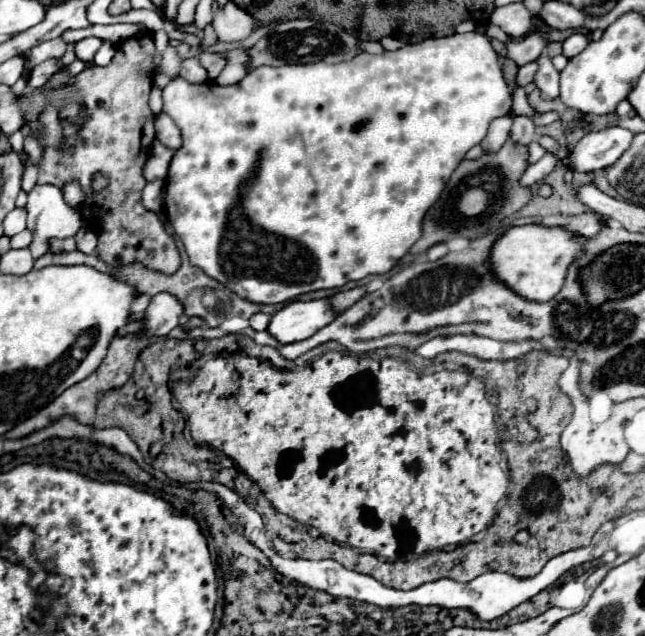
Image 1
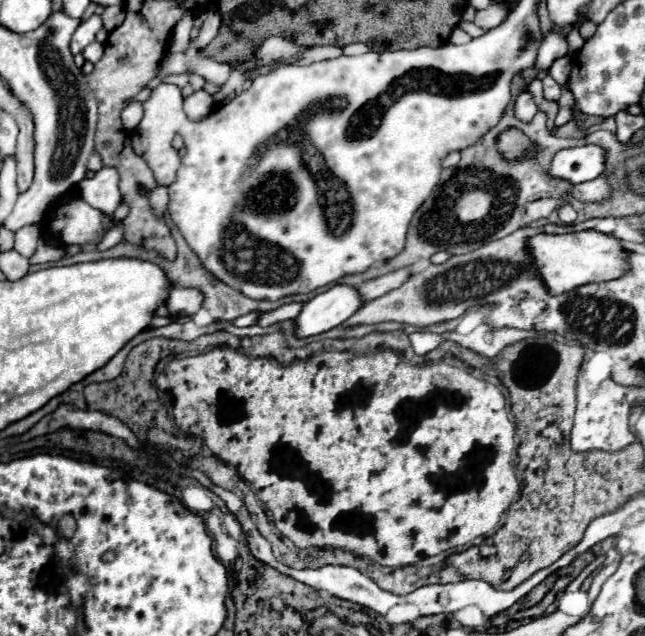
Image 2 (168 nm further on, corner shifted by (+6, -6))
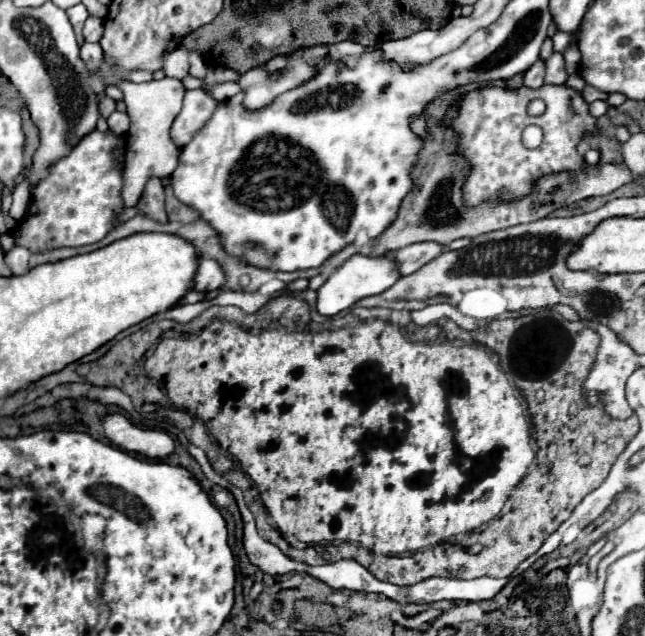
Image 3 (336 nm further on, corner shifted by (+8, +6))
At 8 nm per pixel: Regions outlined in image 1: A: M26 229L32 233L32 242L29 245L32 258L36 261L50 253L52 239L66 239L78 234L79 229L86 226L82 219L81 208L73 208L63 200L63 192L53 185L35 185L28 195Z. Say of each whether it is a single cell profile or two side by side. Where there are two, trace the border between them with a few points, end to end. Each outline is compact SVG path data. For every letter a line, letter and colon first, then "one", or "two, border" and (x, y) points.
A: one

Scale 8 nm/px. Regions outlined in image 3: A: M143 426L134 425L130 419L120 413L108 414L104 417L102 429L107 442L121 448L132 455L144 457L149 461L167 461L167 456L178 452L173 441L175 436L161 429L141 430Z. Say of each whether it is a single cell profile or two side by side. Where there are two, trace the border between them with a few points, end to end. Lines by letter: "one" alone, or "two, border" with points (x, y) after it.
A: one

